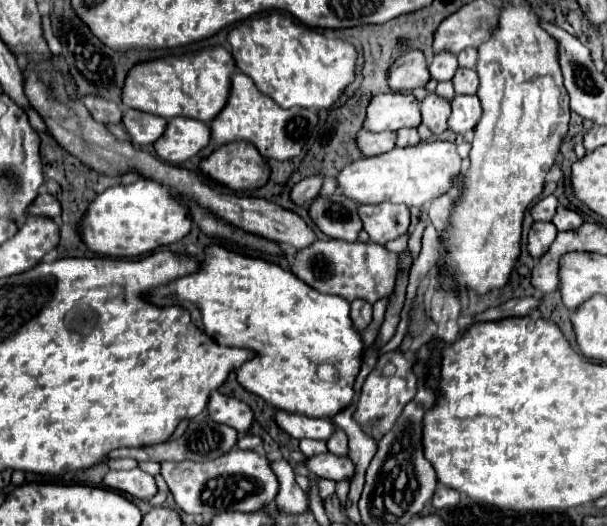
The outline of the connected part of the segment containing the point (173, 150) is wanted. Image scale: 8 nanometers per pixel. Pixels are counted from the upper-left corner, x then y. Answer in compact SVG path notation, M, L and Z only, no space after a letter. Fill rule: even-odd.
M173 117L167 123L167 131L155 141L157 155L173 165L181 165L195 157L211 143L211 129L207 123L187 117Z

